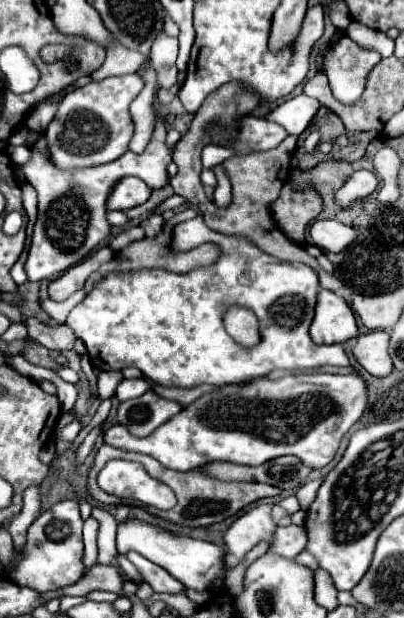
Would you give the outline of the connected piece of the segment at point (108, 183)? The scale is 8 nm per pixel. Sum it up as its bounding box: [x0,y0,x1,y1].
[19,103,171,281]

